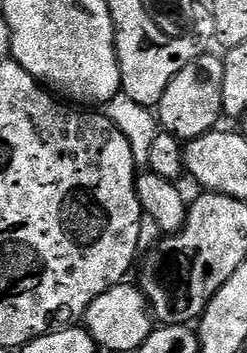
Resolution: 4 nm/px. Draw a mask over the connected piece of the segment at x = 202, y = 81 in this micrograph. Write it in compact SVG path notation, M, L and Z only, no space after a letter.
M206 53L195 57L191 65L185 66L167 85L167 93L158 101L155 114L160 126L182 141L198 139L214 130L223 116L223 58L220 54Z

